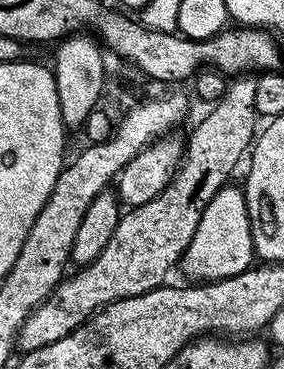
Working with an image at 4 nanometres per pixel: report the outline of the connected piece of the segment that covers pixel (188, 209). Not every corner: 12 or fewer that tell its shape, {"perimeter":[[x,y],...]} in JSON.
{"perimeter":[[234,77],[152,201],[20,325],[19,352],[167,282],[256,138]]}

